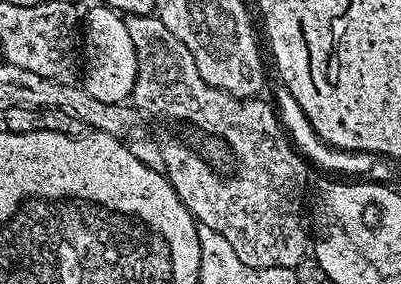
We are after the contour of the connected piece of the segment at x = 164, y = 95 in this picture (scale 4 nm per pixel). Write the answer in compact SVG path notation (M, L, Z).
M129 16L125 18L127 28L131 32L131 44L135 44L135 52L137 53L137 79L135 80L135 88L131 95L131 102L138 111L141 110L145 114L150 114L153 118L174 118L177 122L190 122L193 126L198 126L205 133L205 136L216 136L229 147L232 157L241 161L241 175L238 178L220 178L218 171L210 166L208 161L200 153L196 154L189 146L169 146L162 145L163 160L165 161L164 174L168 178L169 183L175 188L175 192L179 196L179 200L186 208L193 213L198 223L206 225L207 228L213 228L215 232L219 232L220 236L231 244L235 250L235 255L239 256L239 260L251 268L275 268L276 266L289 266L296 268L299 263L307 257L307 251L311 246L311 238L307 233L307 226L301 223L301 210L293 203L293 197L301 198L305 194L305 181L309 178L310 167L307 165L306 159L295 149L292 141L287 137L281 119L275 109L272 101L264 102L264 97L256 98L232 98L227 92L223 92L219 88L209 86L203 80L203 76L199 76L199 68L195 68L195 56L191 56L191 52L187 49L187 44L183 44L183 40L179 40L179 36L175 36L175 32L171 32L171 28L167 28L167 24L163 24L160 18L156 16Z

